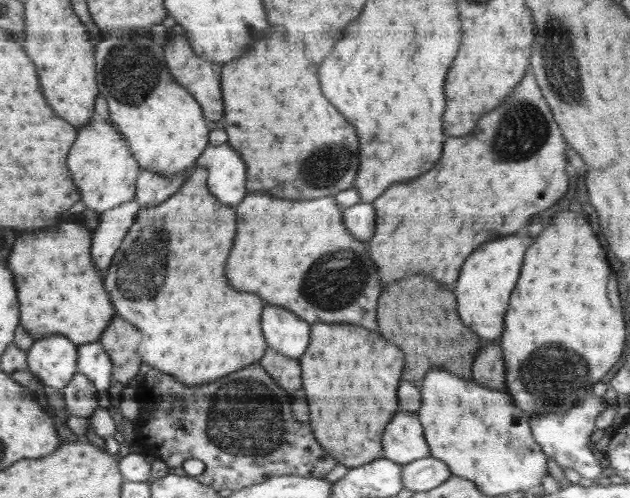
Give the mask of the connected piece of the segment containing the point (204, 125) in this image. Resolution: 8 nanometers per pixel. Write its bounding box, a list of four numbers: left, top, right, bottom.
[96,28,210,176]

